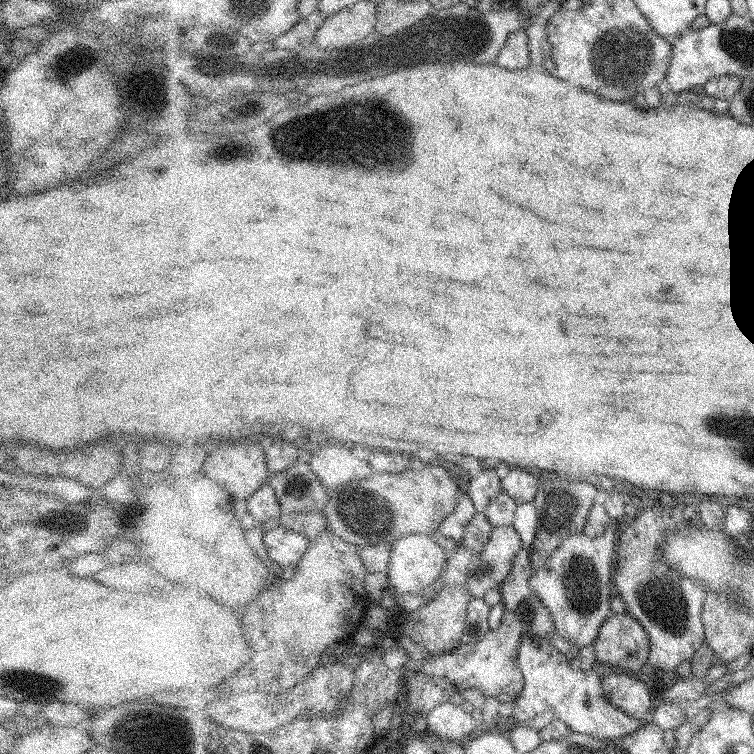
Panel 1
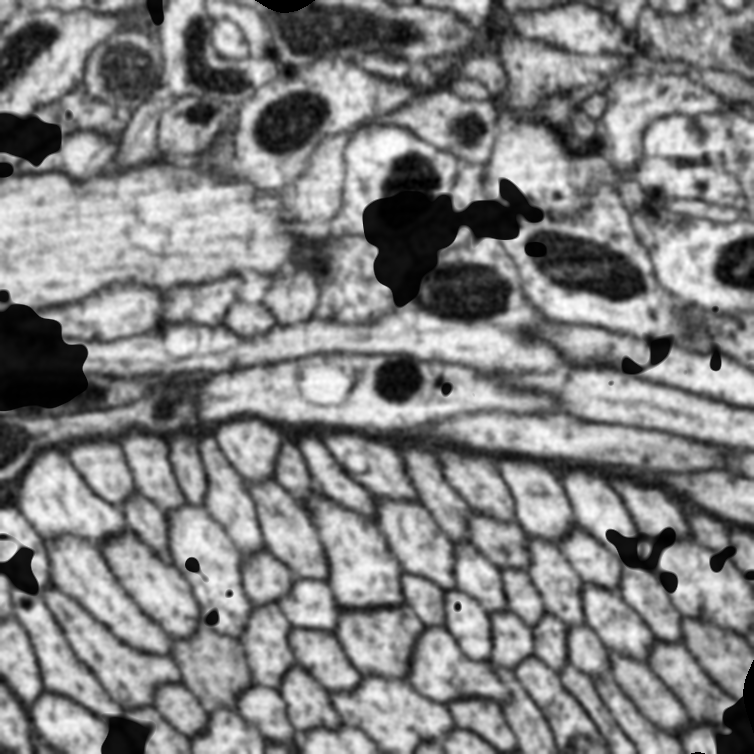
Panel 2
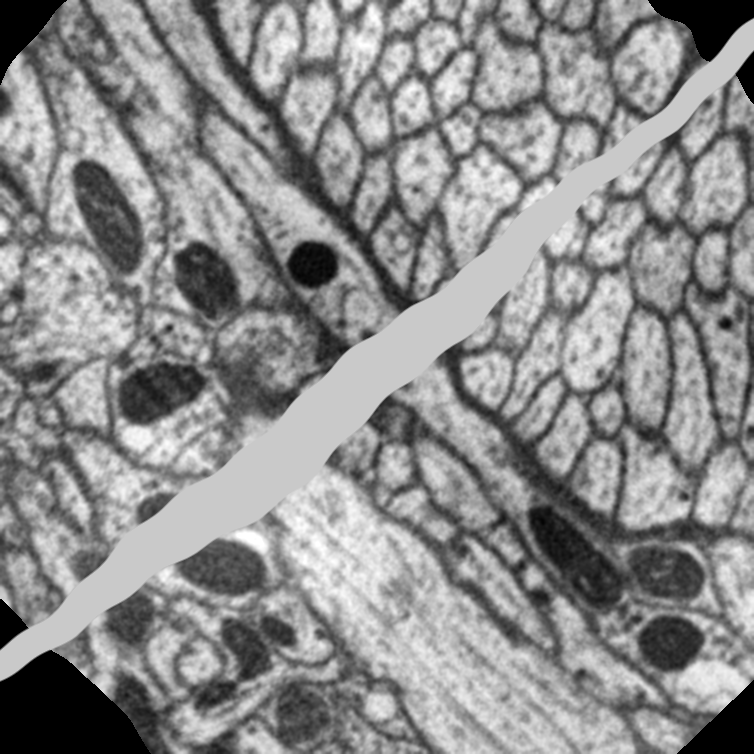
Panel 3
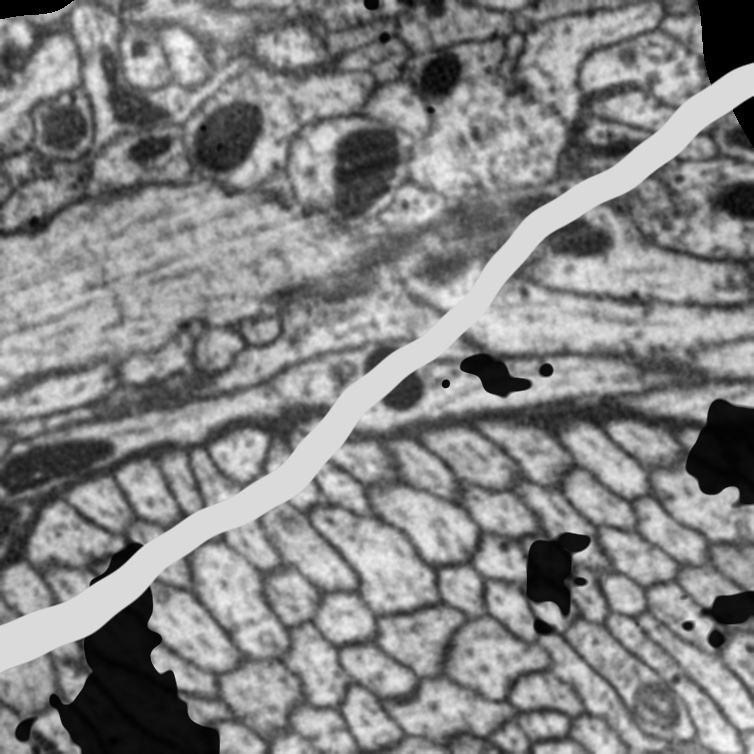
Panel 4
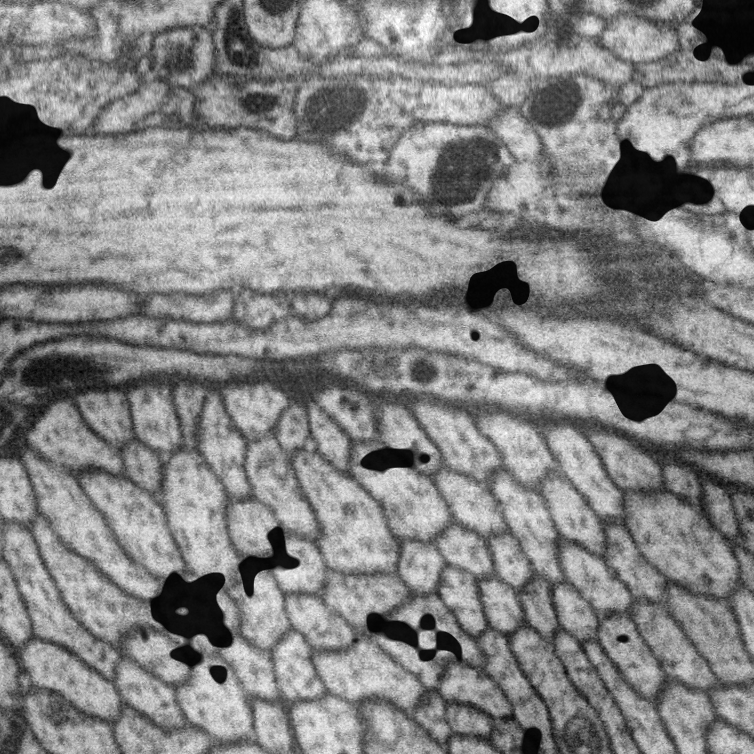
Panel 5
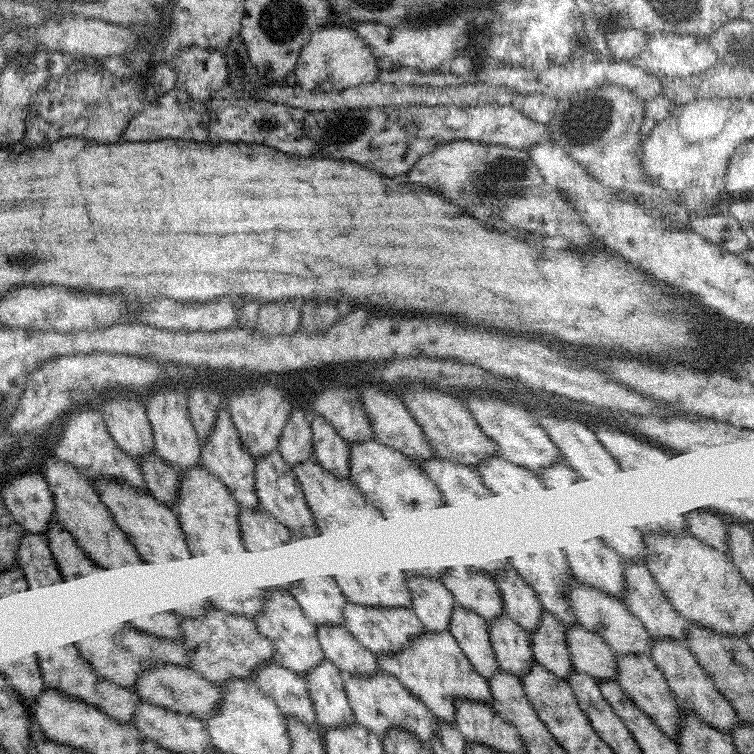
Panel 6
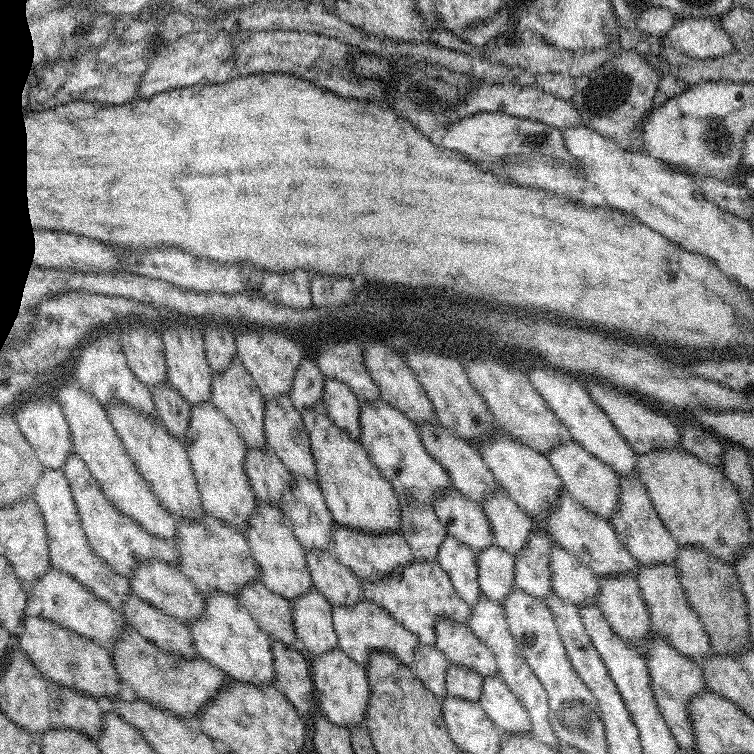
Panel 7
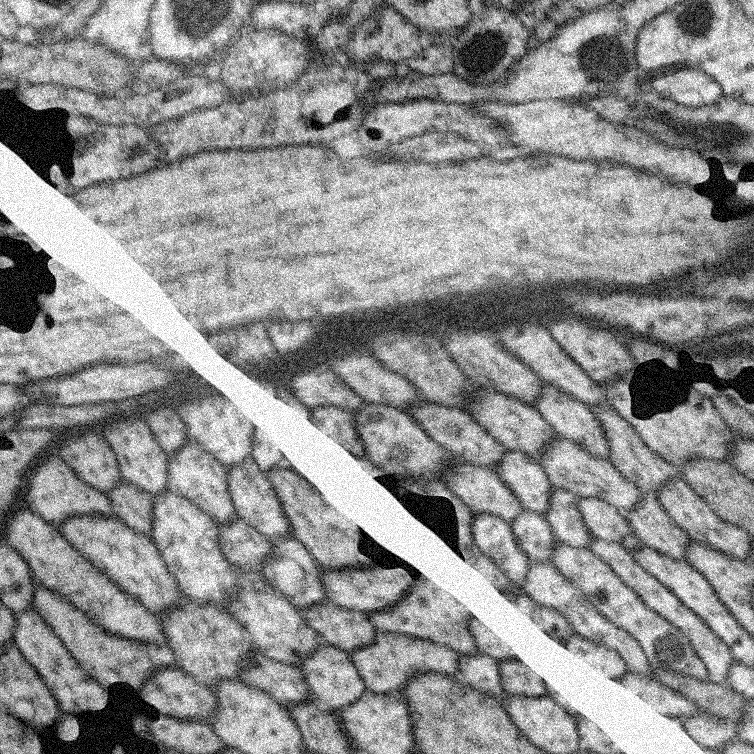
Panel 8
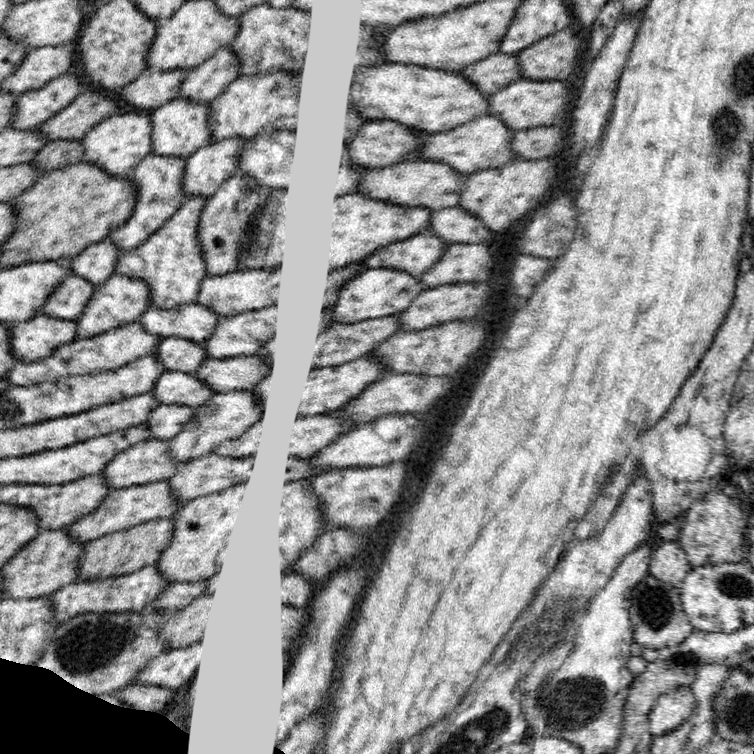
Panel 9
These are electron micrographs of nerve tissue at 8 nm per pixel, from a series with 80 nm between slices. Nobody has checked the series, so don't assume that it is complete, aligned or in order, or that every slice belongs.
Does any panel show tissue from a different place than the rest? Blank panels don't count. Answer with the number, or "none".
1

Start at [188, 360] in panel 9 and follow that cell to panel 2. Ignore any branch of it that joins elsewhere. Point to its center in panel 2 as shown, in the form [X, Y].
[513, 640]

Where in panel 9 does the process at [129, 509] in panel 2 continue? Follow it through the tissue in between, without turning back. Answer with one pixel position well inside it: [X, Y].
[495, 73]

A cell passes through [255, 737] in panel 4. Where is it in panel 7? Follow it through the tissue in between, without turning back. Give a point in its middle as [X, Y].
[162, 584]

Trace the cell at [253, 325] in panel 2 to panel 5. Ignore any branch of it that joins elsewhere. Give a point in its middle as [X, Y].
[252, 309]

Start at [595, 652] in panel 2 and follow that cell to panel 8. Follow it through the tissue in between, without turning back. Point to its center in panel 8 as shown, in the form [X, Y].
[603, 521]

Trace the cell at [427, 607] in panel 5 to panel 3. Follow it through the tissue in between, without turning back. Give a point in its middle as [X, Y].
[509, 76]

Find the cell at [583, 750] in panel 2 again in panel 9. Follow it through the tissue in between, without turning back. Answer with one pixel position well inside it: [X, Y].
[21, 406]

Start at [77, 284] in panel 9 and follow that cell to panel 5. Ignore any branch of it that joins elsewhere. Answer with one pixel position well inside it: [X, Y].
[462, 719]

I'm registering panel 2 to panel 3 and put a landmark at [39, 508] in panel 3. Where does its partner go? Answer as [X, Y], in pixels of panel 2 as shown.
[397, 30]

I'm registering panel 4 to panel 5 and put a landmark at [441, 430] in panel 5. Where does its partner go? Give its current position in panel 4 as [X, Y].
[433, 442]

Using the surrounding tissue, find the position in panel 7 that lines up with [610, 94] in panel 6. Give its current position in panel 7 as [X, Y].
[629, 72]

